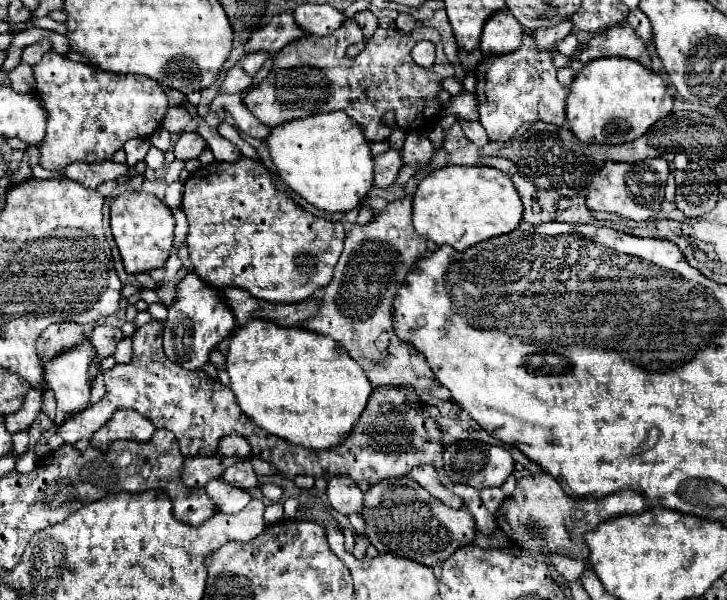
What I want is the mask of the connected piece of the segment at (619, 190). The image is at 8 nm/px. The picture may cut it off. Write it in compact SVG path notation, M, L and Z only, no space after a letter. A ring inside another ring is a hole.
M662 157L646 159L644 163L614 163L606 161L602 169L598 169L588 185L586 207L592 211L608 211L618 217L626 217L632 221L646 221L658 215L660 205L664 201L664 187L668 177L668 163Z

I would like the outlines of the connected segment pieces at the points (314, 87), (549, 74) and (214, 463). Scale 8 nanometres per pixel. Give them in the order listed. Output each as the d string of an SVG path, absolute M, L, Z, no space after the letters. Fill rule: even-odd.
M348 19L342 29L318 39L318 67L304 67L304 73L298 69L272 67L262 83L242 93L242 103L260 123L278 127L286 121L310 117L312 113L346 111L358 121L366 139L372 143L388 141L392 133L390 127L380 123L380 115L386 111L393 111L396 125L406 132L428 129L428 125L436 123L440 111L434 111L434 107L440 107L438 95L442 81L454 77L454 67L450 69L436 29L420 27L414 33L402 33L400 29L378 27L376 33L364 41L358 23ZM422 39L436 43L436 63L430 69L418 67L410 57L412 47ZM356 41L364 41L364 49L356 57L348 57L346 49Z
M524 35L522 47L502 57L482 57L476 67L476 99L480 123L490 141L510 141L522 123L546 121L562 127L566 121L566 99L570 89L556 79L552 51L538 51L532 37Z
M186 457L182 467L182 481L190 487L204 487L208 481L222 477L222 457Z

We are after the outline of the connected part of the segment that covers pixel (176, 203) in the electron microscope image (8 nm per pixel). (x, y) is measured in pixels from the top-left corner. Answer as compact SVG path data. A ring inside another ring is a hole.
M180 181L170 183L168 189L166 189L164 203L168 207L180 207L180 203L182 203L182 191L184 191L184 185Z

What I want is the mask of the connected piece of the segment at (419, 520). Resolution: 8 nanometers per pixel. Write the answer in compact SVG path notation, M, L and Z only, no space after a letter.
M386 479L372 485L366 493L366 521L368 541L380 553L392 553L398 557L412 559L426 567L434 567L438 561L448 559L456 549L466 547L476 537L476 523L468 509L450 509L440 499L432 497L416 481Z

